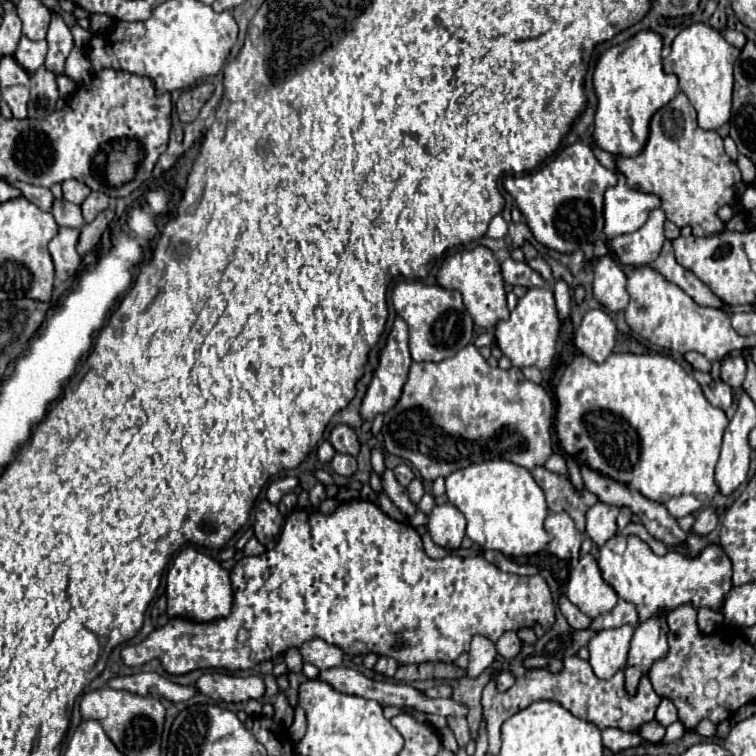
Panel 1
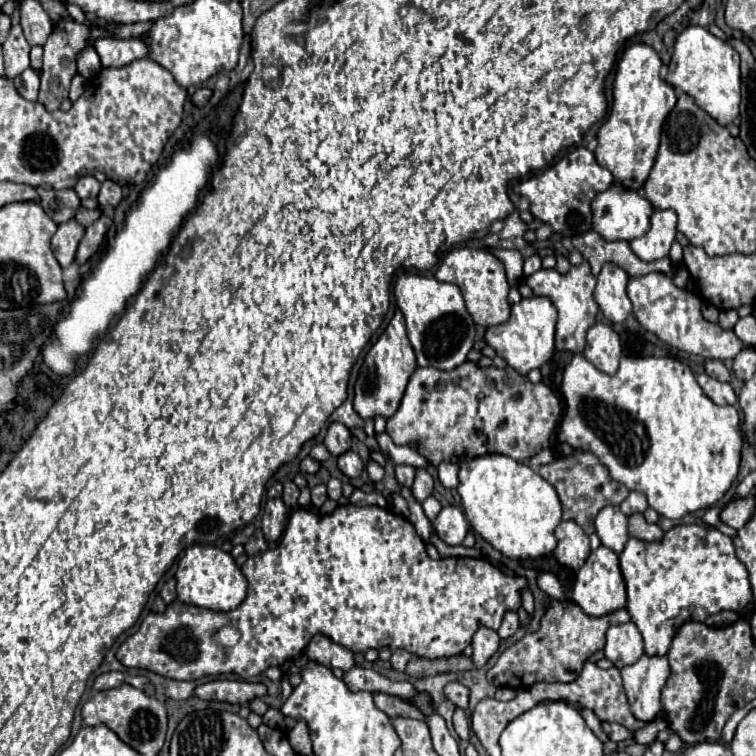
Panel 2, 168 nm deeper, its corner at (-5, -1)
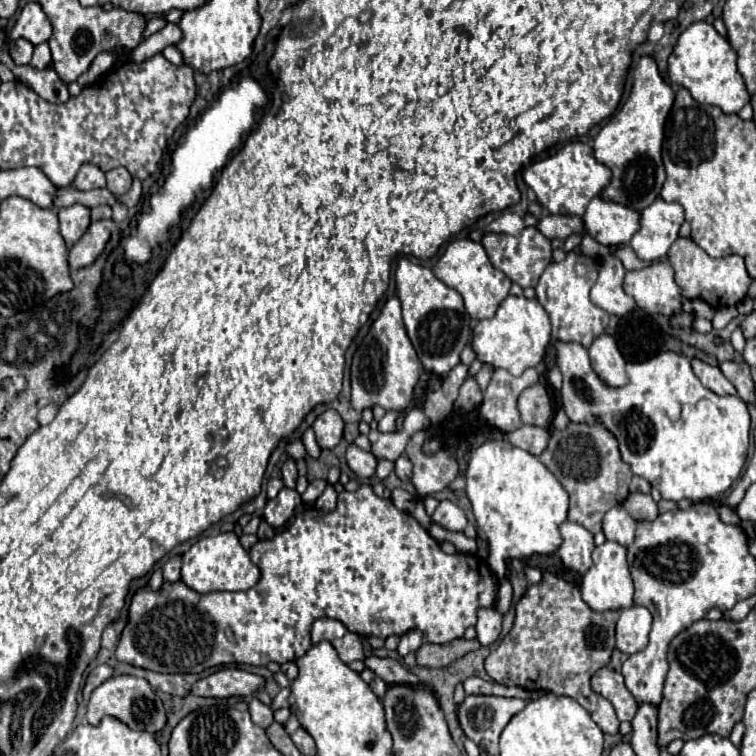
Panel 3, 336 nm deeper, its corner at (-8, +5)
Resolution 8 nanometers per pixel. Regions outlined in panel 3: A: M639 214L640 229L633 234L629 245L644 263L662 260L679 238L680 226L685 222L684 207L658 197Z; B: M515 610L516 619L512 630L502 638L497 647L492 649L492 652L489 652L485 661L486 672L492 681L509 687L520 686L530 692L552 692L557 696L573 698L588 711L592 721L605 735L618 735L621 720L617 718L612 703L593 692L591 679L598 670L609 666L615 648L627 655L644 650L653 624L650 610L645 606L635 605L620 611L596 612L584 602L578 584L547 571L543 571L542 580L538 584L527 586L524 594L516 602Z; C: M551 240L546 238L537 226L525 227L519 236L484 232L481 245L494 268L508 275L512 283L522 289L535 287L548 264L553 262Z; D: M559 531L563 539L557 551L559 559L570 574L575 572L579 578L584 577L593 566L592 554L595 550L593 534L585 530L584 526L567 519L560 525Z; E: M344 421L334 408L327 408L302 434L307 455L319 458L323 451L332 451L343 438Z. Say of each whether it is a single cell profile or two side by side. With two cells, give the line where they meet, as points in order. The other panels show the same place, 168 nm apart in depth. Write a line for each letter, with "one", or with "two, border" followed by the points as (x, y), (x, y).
A: one
B: two, border (619, 611), (614, 626), (615, 647)
C: one
D: one
E: two, border (312, 427), (316, 444), (322, 451)

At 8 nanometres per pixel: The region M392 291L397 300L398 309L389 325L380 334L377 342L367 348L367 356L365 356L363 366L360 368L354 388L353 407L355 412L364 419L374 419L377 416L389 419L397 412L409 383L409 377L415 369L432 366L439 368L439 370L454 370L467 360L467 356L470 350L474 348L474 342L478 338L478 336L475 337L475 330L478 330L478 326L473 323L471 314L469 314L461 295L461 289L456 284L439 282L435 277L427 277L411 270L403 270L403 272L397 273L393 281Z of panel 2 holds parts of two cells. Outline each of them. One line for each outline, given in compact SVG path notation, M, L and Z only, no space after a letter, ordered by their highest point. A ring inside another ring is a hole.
M403 270L397 273L392 291L397 300L396 306L405 318L407 335L413 346L418 367L432 366L449 371L467 360L478 338L475 337L478 326L473 323L459 286L439 282L435 277L427 277L418 272Z
M397 309L392 318L377 342L367 348L367 356L355 384L353 407L355 412L364 419L374 419L377 416L389 419L393 416L399 408L409 377L418 368L402 312Z

